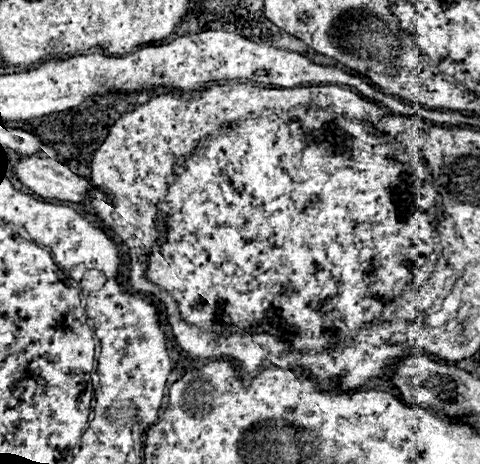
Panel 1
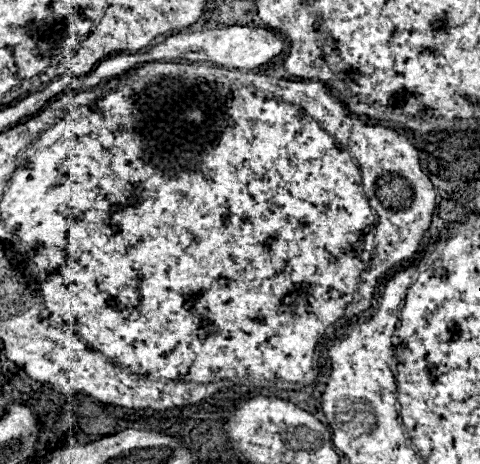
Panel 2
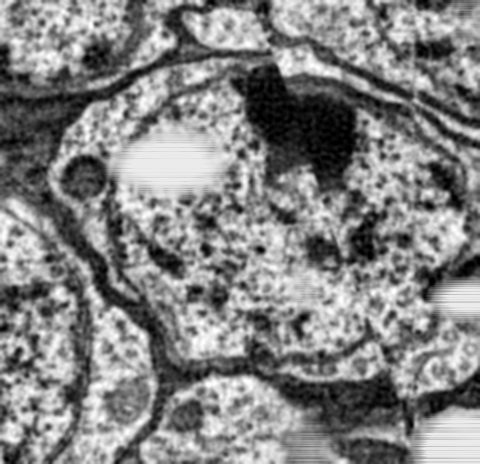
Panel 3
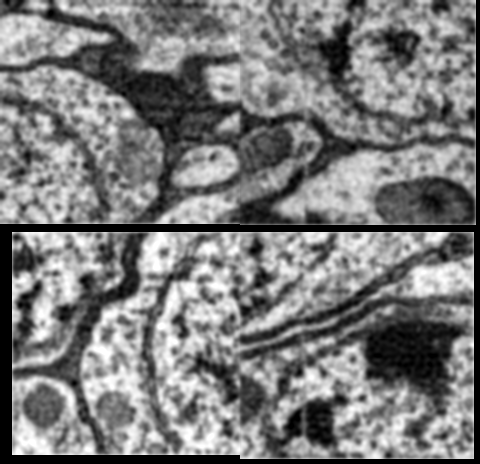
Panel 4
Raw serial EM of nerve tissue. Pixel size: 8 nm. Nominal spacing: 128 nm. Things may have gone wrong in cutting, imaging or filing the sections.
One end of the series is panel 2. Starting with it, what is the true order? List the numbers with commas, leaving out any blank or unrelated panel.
2, 3, 4, 1

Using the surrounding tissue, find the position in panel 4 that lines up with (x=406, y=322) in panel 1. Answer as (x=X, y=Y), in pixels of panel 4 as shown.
(x=316, y=75)

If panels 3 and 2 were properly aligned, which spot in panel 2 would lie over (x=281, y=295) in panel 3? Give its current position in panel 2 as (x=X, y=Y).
(x=194, y=310)

